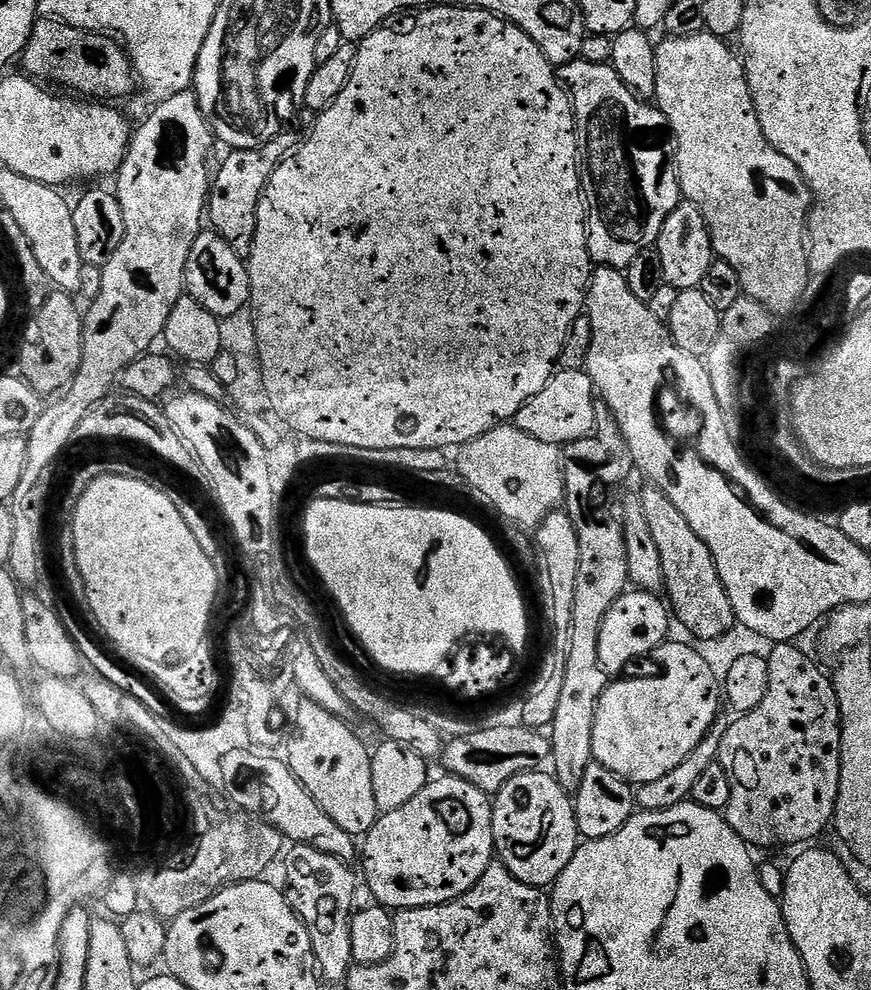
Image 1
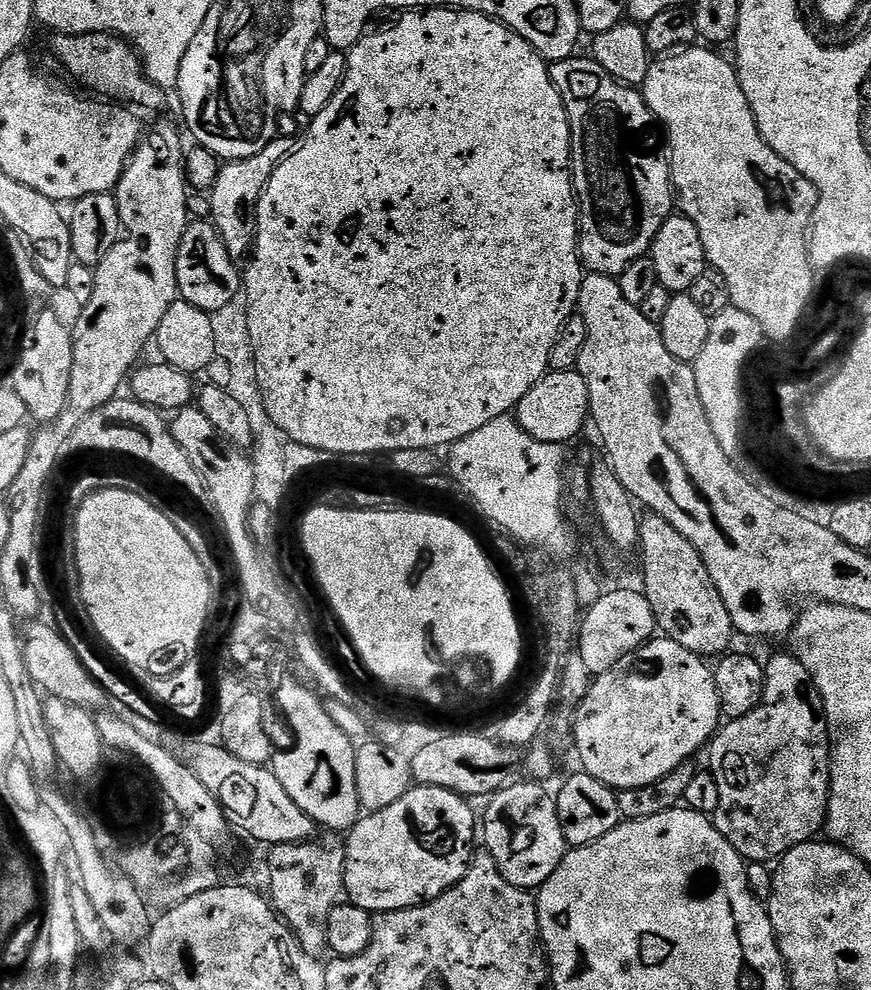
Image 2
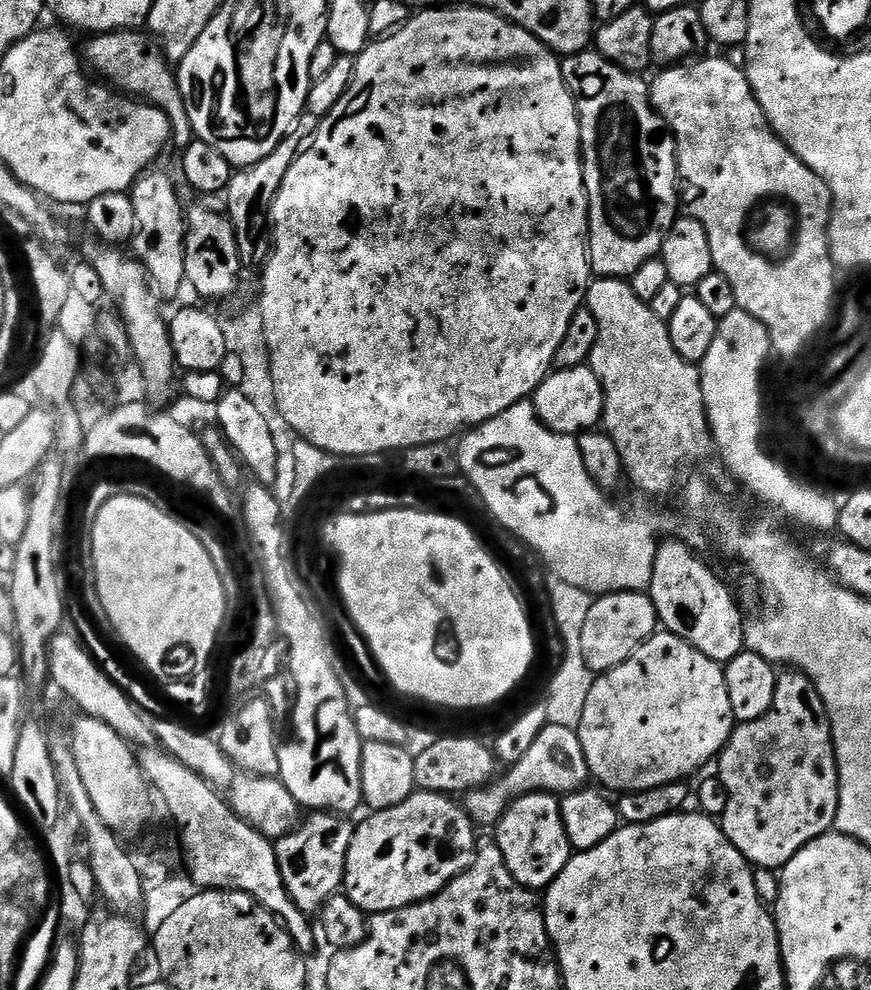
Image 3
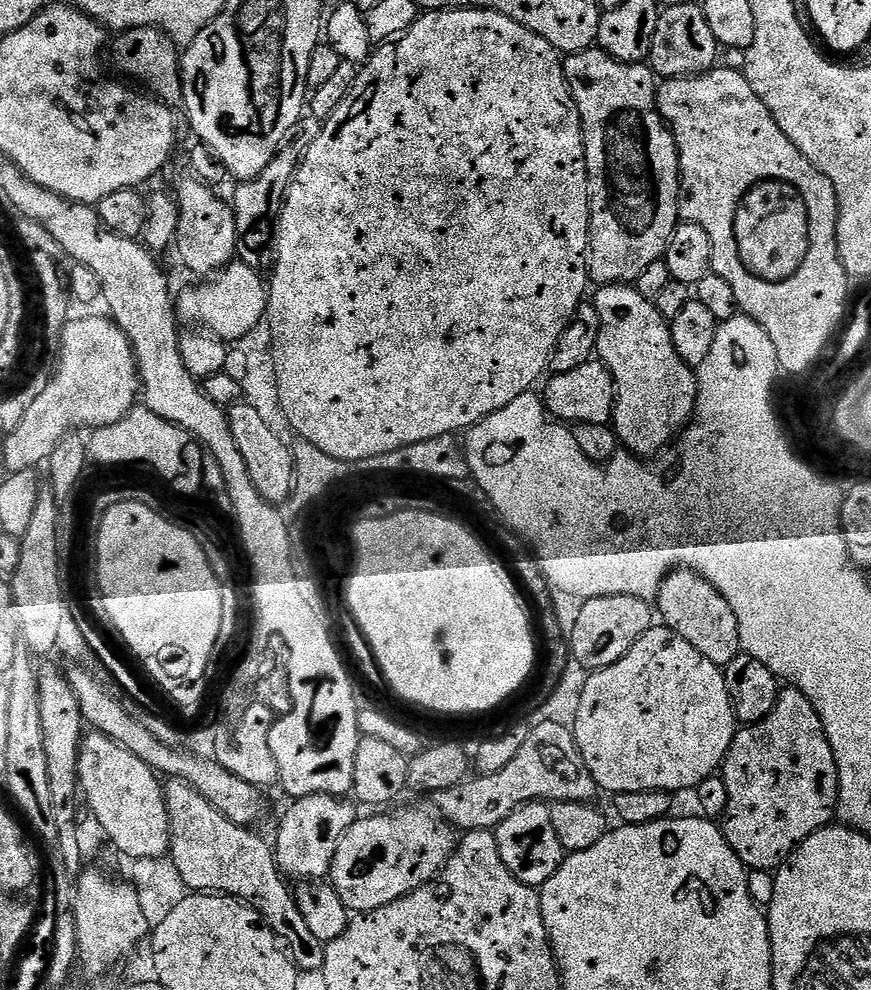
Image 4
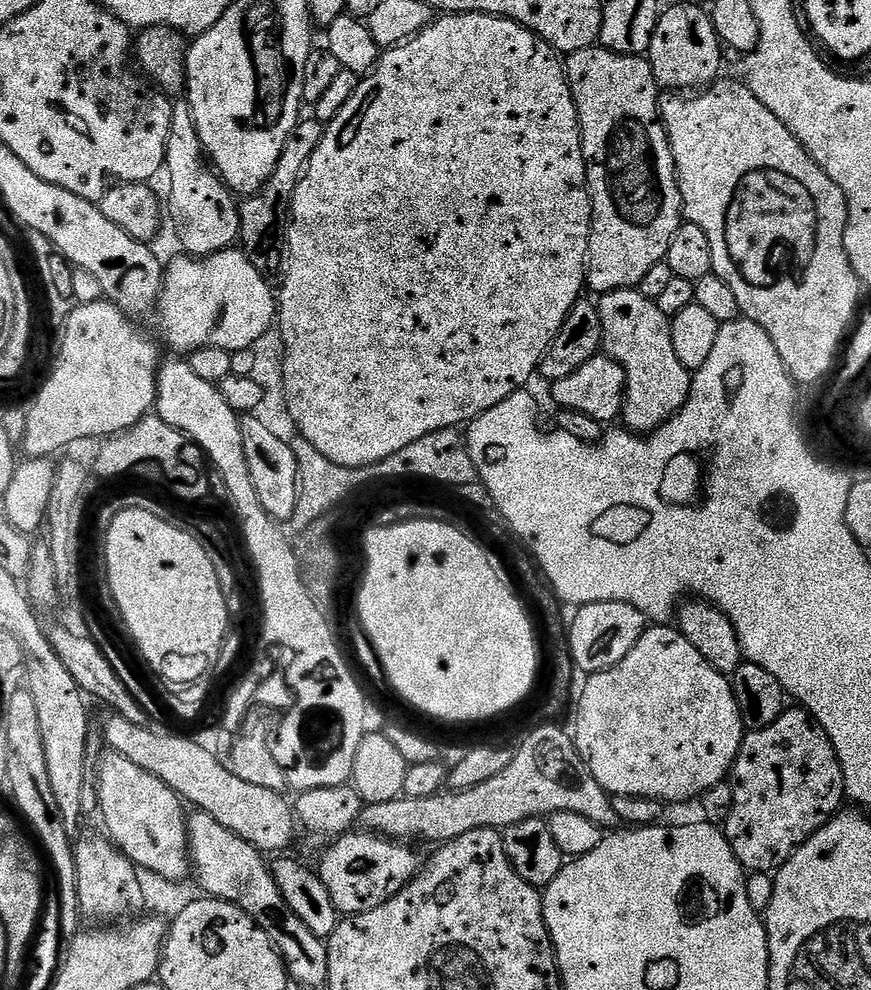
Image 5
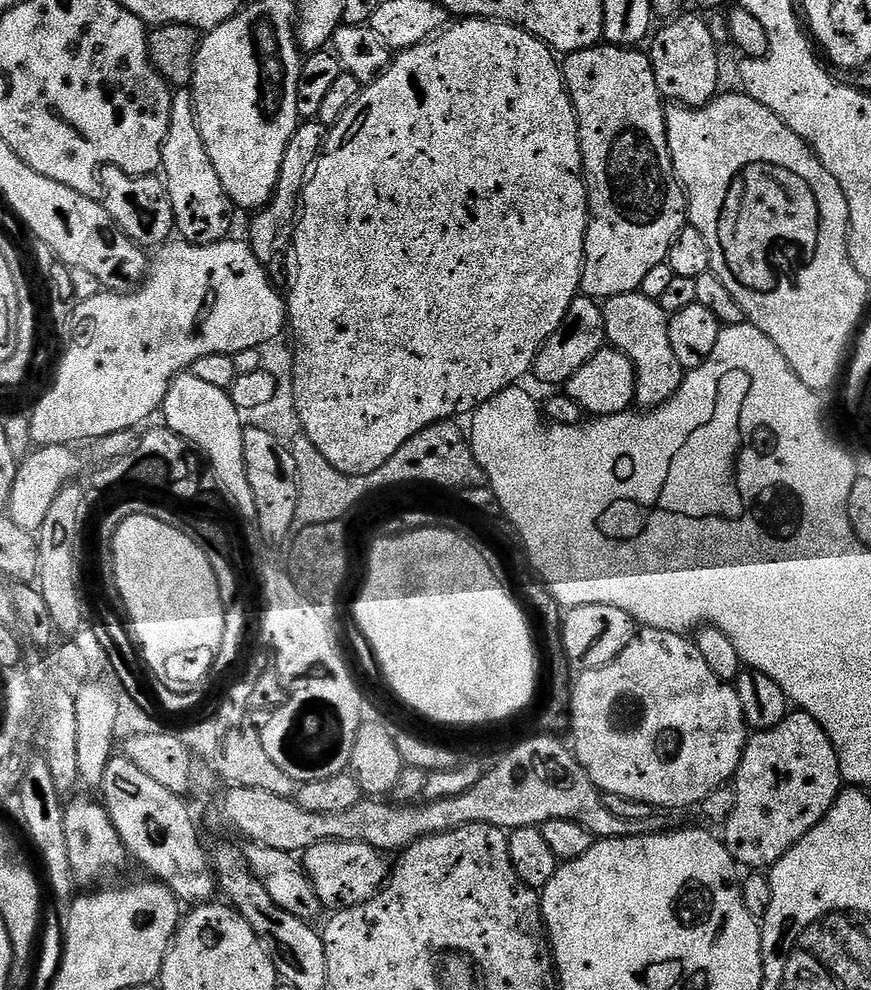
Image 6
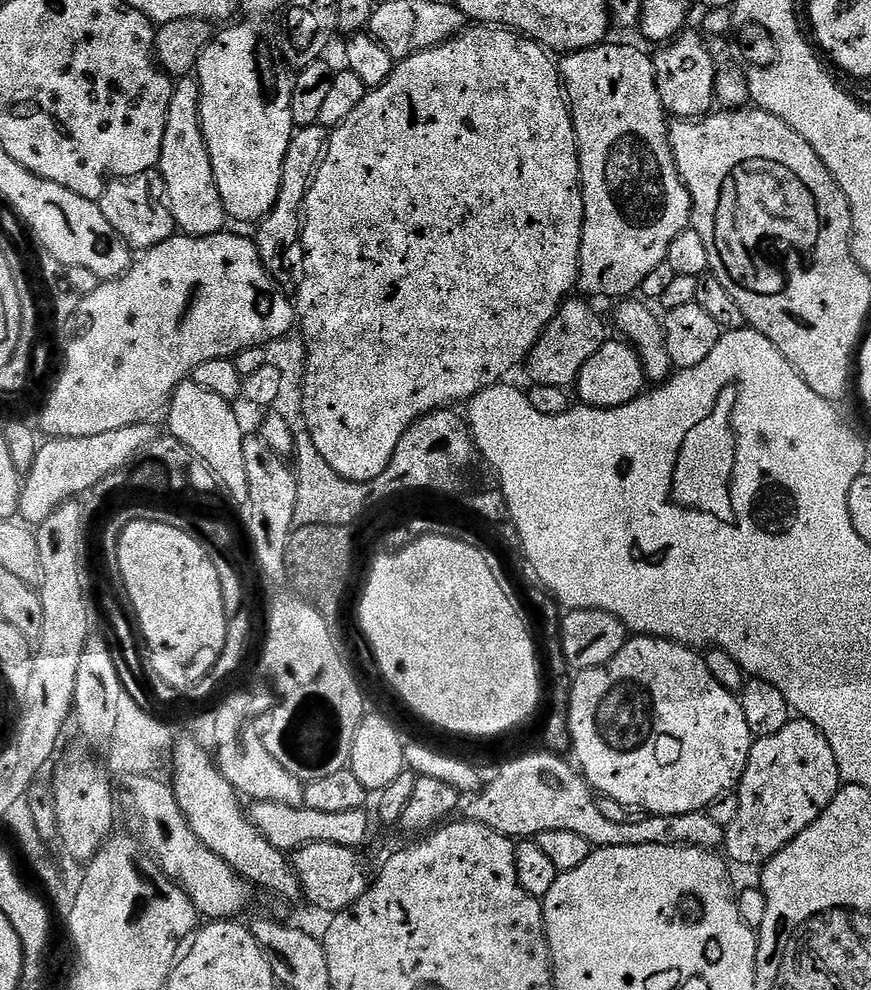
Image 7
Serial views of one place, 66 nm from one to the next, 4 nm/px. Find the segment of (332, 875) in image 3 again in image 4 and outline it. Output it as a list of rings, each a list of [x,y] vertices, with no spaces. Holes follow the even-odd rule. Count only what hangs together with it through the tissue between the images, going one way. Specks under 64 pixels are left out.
[[[330,794],[298,796],[291,803],[280,820],[280,829],[274,839],[276,865],[285,877],[293,876],[293,881],[323,881],[332,871],[334,854],[342,838],[346,838],[346,830],[350,830],[358,819],[357,805],[351,799]]]

